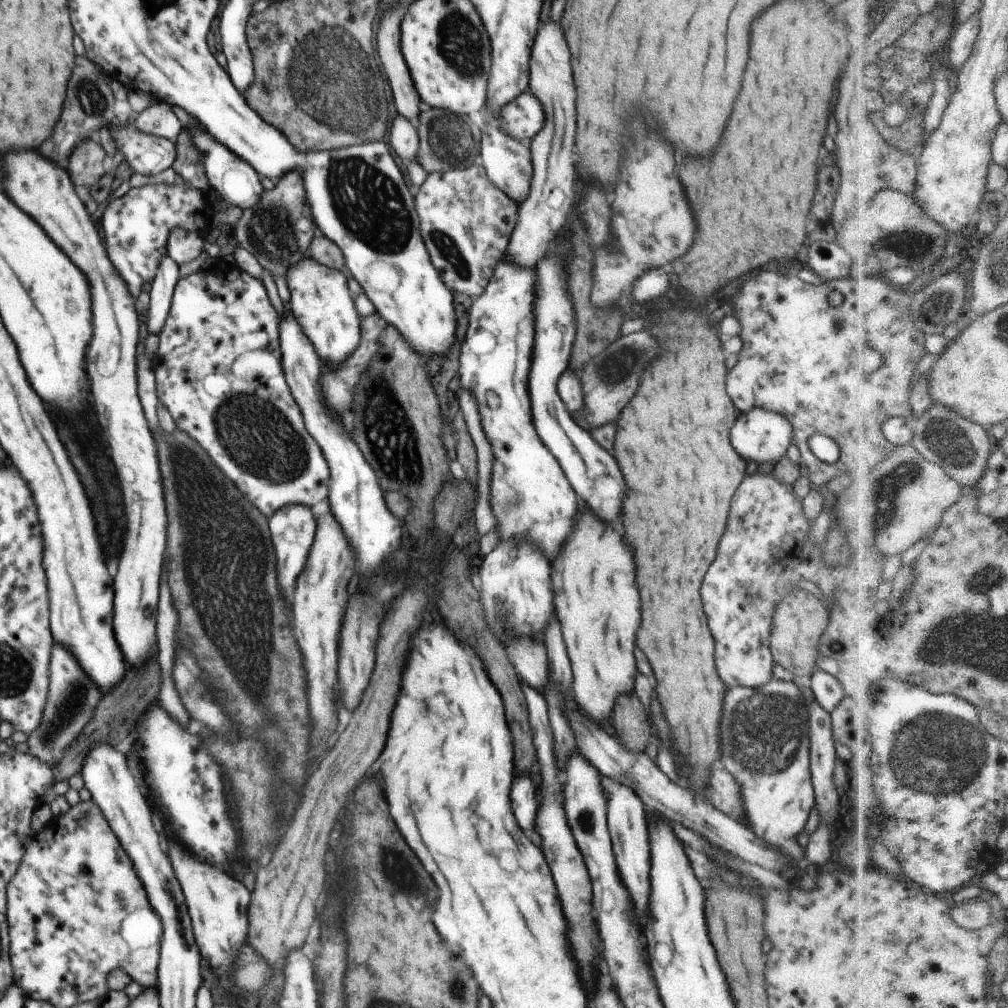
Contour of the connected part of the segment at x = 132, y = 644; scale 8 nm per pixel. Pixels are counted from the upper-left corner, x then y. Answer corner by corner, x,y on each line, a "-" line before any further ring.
8,152
2,158
2,172
4,172
4,190
6,194
26,212
32,216
42,230
56,240
56,244
86,272
86,278
90,282
90,294
92,294
92,316
94,316
94,336
90,340
88,352
86,352
86,370
90,378
90,392
94,400
94,410
102,428
102,434
110,448
110,458
116,468
116,476
120,480
122,488
122,504
126,514
126,532
124,532
124,544
120,552
118,562
118,574
114,578
114,634
118,640
118,646
122,648
124,660
130,666
142,666
150,656
156,654
156,608
158,608
158,596
160,596
160,576
164,566
164,552
166,552
166,518
165,494
162,484
162,475
158,470
158,458
156,458
156,445
153,434
144,418
145,412
140,406
137,386
137,359
136,346
138,346
138,334
140,334
139,313
134,307
136,299
131,295
128,285
119,275
118,270
109,259
105,244
100,239
98,230
92,224
82,200
78,198
71,178
66,170
56,166
54,162
46,160
38,152

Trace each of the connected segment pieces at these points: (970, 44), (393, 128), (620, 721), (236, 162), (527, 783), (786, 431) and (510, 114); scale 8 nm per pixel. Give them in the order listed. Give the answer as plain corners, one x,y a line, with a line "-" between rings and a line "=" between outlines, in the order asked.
982,10
976,12
968,22
961,24
951,40
948,60
955,69
962,71
963,66
975,51
976,43
983,27
=
398,114
390,125
390,146
392,150
406,161
417,161
419,149
419,134
417,128
=
634,692
626,696
618,695
618,704
614,705
611,724
616,728
618,742
624,744
630,752
644,752
652,738
652,728
648,714
=
192,127
188,130
195,147
203,155
205,173
211,184
211,189
219,193
227,205
239,206
242,210
250,207
255,208
257,202
261,199
261,194
264,192
260,183
261,176
257,173
257,170
254,170
251,164
236,156
224,144
219,143
205,129
=
516,772
514,786
510,790
512,810
522,828
532,828
539,805
536,801
536,785
532,783
529,775
518,775
=
753,408
736,420
730,432
730,442
732,442
732,448
738,450
738,454
746,462
754,460
759,466
766,461
775,466
786,455
788,446
793,442
792,431
791,422
785,416
763,408
=
530,91
501,108
498,126
512,138
529,143
544,126
542,103

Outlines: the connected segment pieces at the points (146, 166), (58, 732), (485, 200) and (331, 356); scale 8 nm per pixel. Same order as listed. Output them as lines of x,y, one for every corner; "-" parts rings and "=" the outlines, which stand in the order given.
118,122
114,125
117,128
112,134
117,151
124,154
124,161
135,173
154,176
174,164
177,150
171,140
141,133
129,124
127,128
122,128
=
53,644
49,660
49,687
47,701
43,710
41,724
28,734
27,744
32,756
38,757
44,764
54,768
65,755
66,749
85,729
94,716
98,700
102,700
102,692
96,684
92,684
90,676
78,668
80,664
70,656
62,644
=
478,161
469,167
427,173
426,180
419,186
415,196
415,207
419,214
420,234
442,282
454,294
463,292
472,300
478,298
490,282
490,276
494,276
497,264
505,256
504,250
507,249
512,231
517,225
516,204
490,182
487,172
=
308,255
293,264
285,276
291,292
290,311
320,355
322,368
339,369
361,339
361,320
346,277
340,270
328,268

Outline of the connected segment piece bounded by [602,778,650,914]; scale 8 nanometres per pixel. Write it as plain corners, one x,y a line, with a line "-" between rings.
602,778
602,786
608,794
608,830
612,836
612,846
615,854
616,868
620,868
620,874
624,882
630,888
630,896
634,900
636,912
644,912
648,906
648,872
650,872
650,846
648,846
648,830
646,830
646,820
644,820
644,804
642,800
624,784
612,780
612,778

